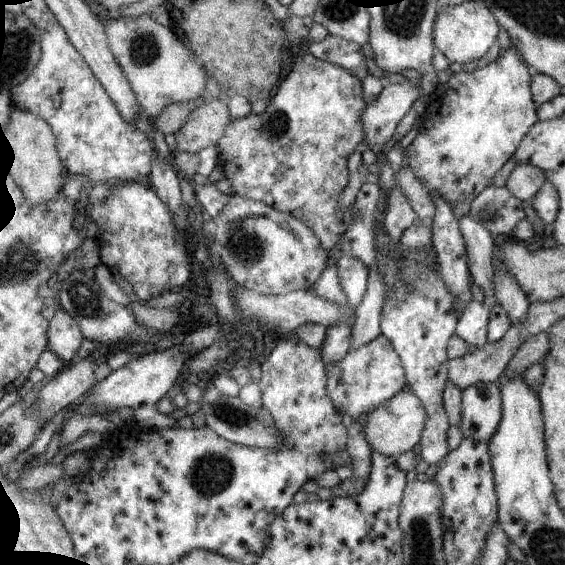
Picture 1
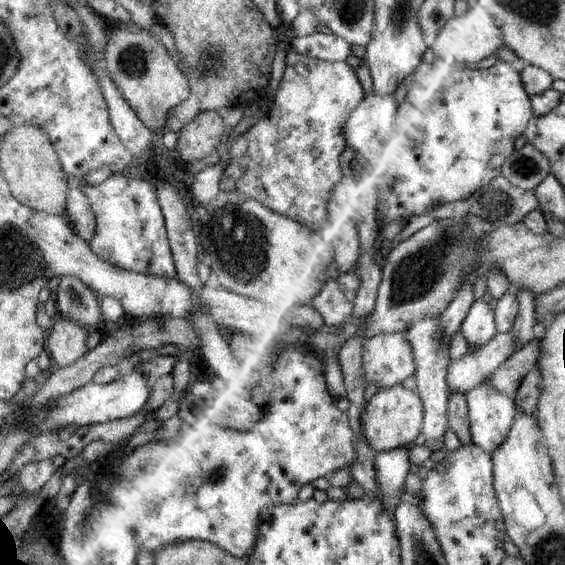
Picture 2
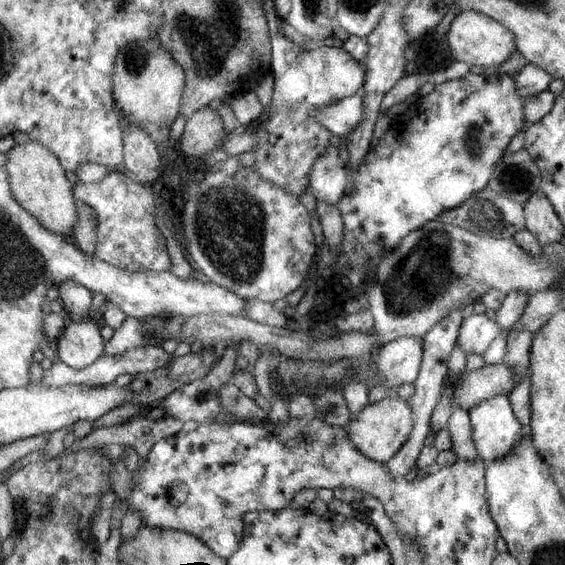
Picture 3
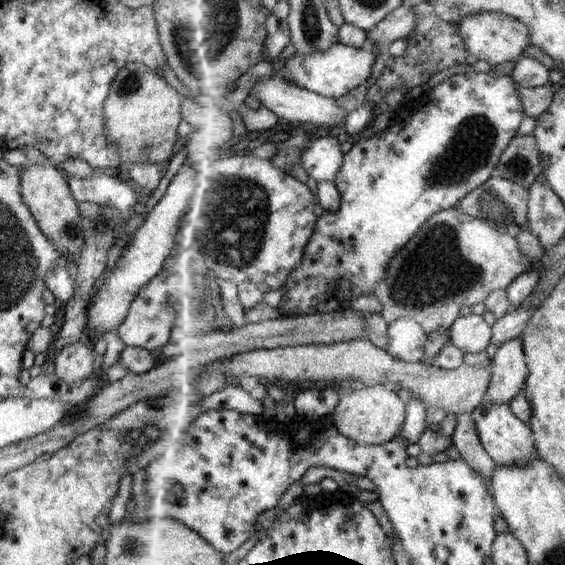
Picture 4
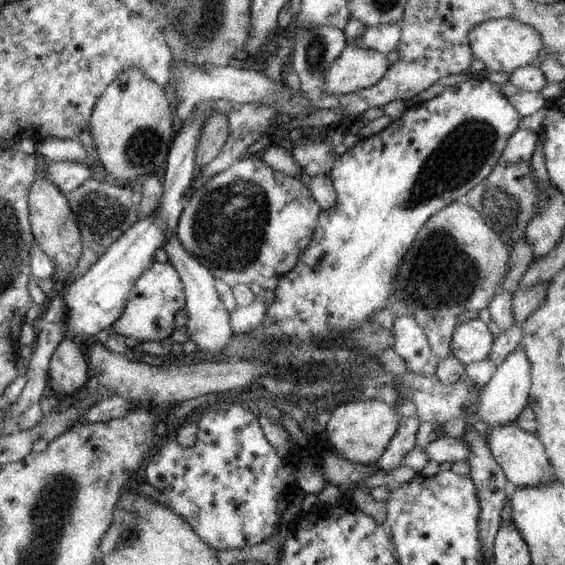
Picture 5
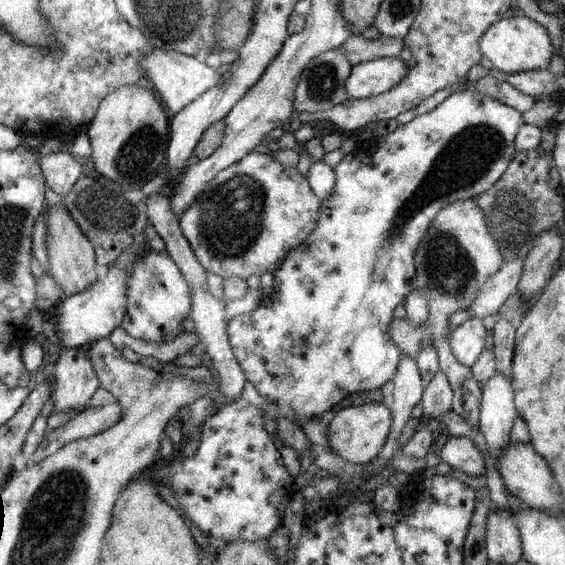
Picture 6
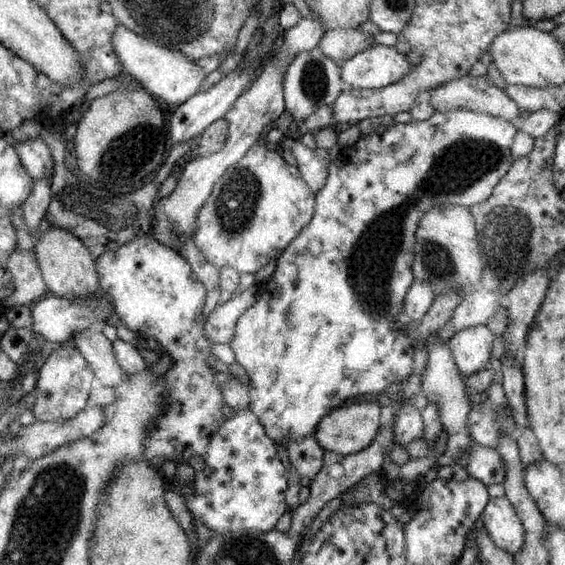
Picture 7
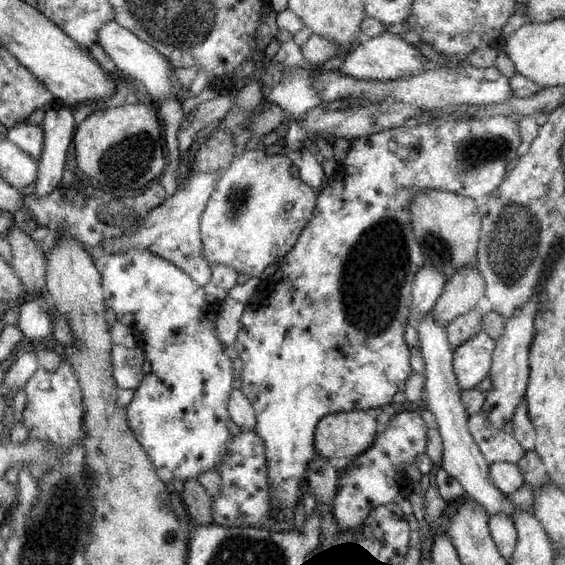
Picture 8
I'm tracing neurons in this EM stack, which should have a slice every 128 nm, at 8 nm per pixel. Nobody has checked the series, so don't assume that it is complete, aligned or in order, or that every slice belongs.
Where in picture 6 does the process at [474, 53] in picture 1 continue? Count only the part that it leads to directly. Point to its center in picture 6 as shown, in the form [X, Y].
[514, 45]

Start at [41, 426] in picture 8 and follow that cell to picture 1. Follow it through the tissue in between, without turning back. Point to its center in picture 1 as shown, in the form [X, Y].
[66, 335]

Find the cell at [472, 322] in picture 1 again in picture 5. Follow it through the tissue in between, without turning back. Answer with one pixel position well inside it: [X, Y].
[473, 342]

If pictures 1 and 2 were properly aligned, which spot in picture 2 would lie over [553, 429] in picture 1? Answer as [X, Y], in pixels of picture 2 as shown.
[556, 429]

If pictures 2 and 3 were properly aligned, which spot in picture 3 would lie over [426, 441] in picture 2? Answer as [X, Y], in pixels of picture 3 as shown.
[425, 448]

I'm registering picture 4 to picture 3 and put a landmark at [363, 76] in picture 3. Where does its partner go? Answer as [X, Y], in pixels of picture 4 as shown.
[363, 73]

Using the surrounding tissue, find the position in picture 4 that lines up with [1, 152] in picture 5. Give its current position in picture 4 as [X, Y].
[0, 156]

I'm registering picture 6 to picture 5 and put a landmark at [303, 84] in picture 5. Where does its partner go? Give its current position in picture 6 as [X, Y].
[309, 92]

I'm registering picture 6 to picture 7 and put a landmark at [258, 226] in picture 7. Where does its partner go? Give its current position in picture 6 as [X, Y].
[257, 229]

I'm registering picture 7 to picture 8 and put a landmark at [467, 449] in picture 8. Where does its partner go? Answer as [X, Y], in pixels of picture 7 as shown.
[466, 441]

